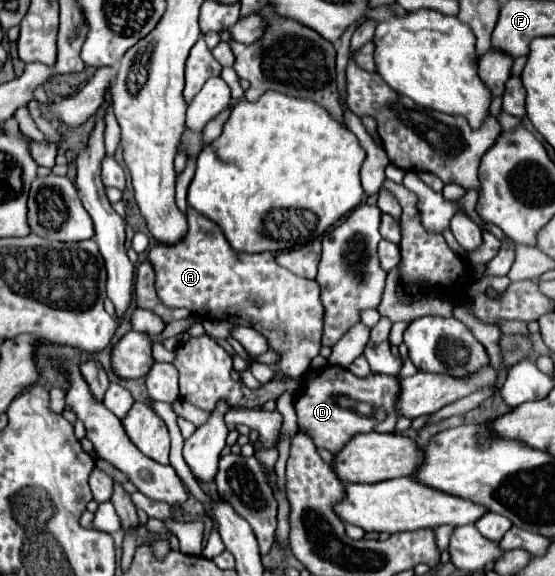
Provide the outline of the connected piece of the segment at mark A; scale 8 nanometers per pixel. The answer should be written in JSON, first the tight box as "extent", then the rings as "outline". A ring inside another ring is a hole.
{"extent":[148,208,324,384],"outline":[[[188,208],[188,226],[186,240],[174,246],[156,244],[148,252],[156,272],[156,292],[160,300],[170,308],[186,308],[202,318],[224,319],[262,332],[270,350],[280,358],[276,364],[250,364],[250,372],[260,384],[270,382],[276,374],[288,378],[304,376],[322,346],[324,308],[318,284],[278,266],[270,252],[242,254],[232,250],[222,230],[192,208]]]}

